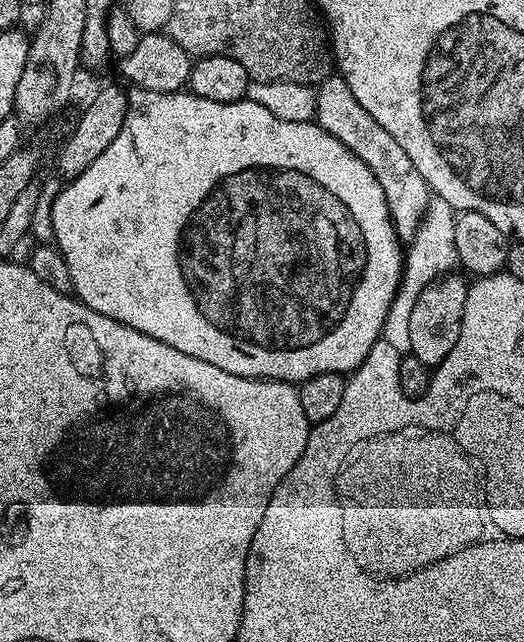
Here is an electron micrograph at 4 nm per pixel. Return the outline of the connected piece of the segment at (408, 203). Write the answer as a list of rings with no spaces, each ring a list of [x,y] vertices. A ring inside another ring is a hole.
[[[338,74],[327,76],[316,88],[315,123],[334,138],[338,138],[338,142],[342,142],[342,146],[349,148],[358,158],[362,158],[366,166],[370,166],[370,174],[378,178],[378,186],[382,186],[382,194],[386,194],[397,236],[401,241],[411,242],[428,208],[428,184],[422,174],[418,174],[414,162],[406,158],[406,150],[402,150],[402,146],[398,146],[398,142],[394,142],[394,138],[390,138],[390,134],[382,130],[382,126],[378,126],[374,118],[370,118],[370,114],[366,114],[365,108],[358,103],[358,98],[354,98],[350,86],[346,86],[346,82]]]

